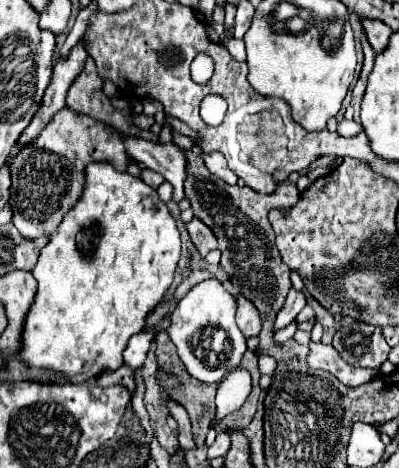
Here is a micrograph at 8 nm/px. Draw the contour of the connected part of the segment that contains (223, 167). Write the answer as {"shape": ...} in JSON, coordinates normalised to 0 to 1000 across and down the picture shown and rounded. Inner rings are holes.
{"shape":[[[559,327],[509,331],[509,344],[514,344],[519,361],[524,361],[534,374],[554,378],[564,391],[574,391],[574,395],[589,395],[589,391],[594,391],[594,378],[589,378],[589,370],[579,370],[579,361],[569,357],[569,340],[559,335]]]}

